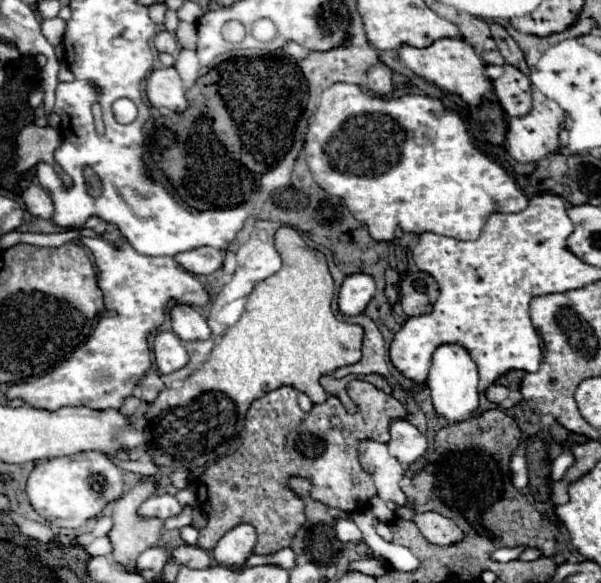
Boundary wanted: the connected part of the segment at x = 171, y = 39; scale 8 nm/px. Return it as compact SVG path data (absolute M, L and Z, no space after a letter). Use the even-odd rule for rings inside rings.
M167 30L157 32L157 36L155 36L155 48L157 48L157 52L175 54L179 50L177 40L175 40L175 34L173 32L167 32Z

